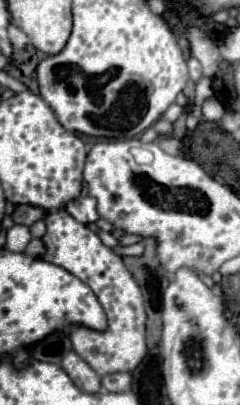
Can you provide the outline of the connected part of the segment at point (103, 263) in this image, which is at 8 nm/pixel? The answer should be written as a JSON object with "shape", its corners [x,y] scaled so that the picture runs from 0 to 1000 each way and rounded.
{"shape":[[[213,521],[188,536],[196,575],[179,600],[196,625],[179,630],[188,644],[213,644],[313,684],[346,689],[346,699],[379,704],[388,723],[413,733],[454,807],[446,817],[371,817],[354,807],[304,807],[296,837],[313,872],[371,891],[371,901],[429,931],[488,916],[554,916],[588,886],[613,877],[604,852],[604,763],[596,763],[596,723],[579,704],[554,694],[546,674],[521,664],[504,630],[488,630],[463,610],[438,610],[421,590],[379,570],[363,556],[313,546],[279,521]]]}

